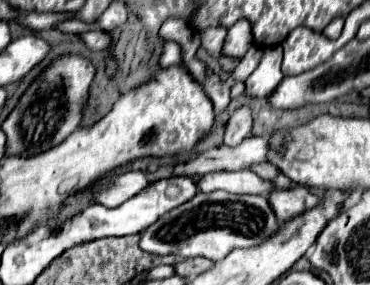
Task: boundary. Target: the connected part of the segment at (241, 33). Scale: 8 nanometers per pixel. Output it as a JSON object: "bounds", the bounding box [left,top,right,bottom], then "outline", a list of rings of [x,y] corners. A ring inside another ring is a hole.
{"bounds":[224,19,254,57],"outline":[[[240,19],[228,29],[228,35],[224,41],[224,53],[230,57],[244,57],[244,53],[248,51],[248,47],[252,43],[254,43],[254,39],[252,39],[250,21]]]}

